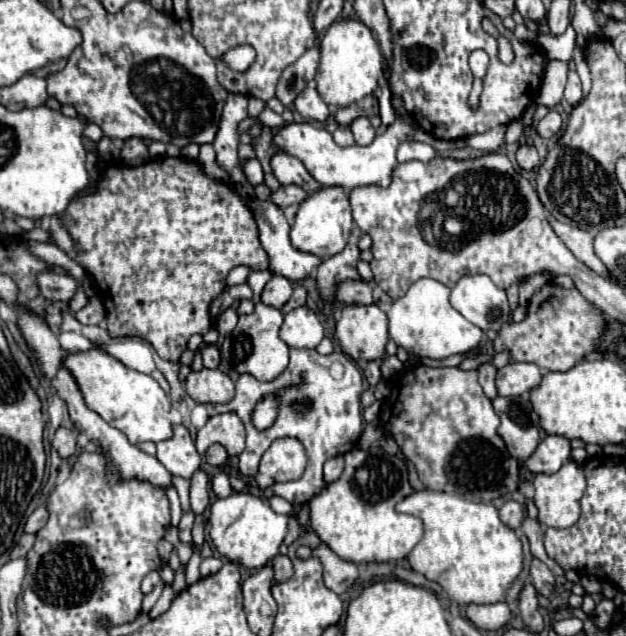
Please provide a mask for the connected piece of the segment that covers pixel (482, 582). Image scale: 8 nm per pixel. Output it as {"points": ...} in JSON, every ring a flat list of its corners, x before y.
{"points":[[416,491,398,503,396,511,424,521,424,537,408,555,410,567,438,583,458,605,502,601,524,569,522,541,500,521,494,505,474,503,444,491]]}

